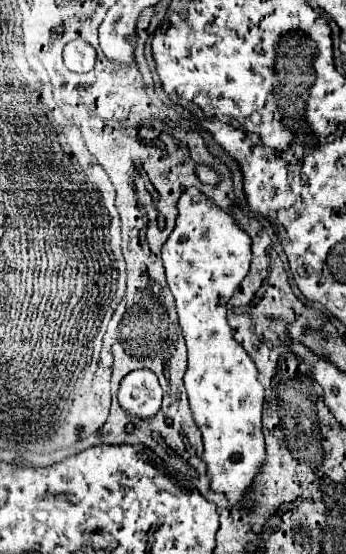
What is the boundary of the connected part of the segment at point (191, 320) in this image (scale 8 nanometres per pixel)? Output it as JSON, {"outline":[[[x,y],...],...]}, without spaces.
{"outline":[[[188,187],[178,201],[178,219],[176,227],[170,233],[168,241],[162,245],[162,261],[166,269],[168,287],[176,299],[178,321],[182,327],[182,335],[188,347],[188,369],[184,375],[184,387],[188,391],[190,409],[198,429],[204,439],[202,459],[206,461],[206,475],[210,477],[210,489],[222,493],[230,505],[238,505],[252,513],[258,503],[250,499],[250,491],[254,487],[256,477],[260,475],[266,463],[266,447],[262,433],[262,403],[264,403],[264,387],[258,381],[258,369],[250,355],[242,349],[240,343],[234,341],[230,325],[226,321],[226,301],[236,291],[240,281],[246,277],[250,267],[250,237],[242,229],[238,229],[236,221],[212,205],[196,187]]]}

